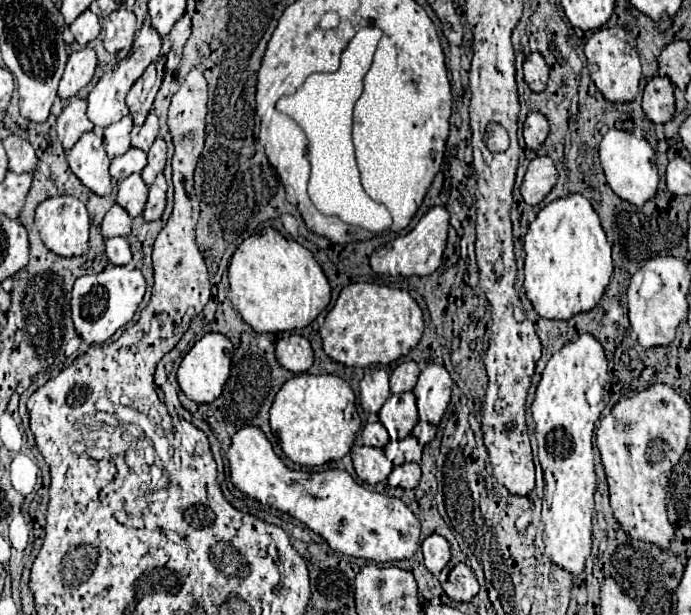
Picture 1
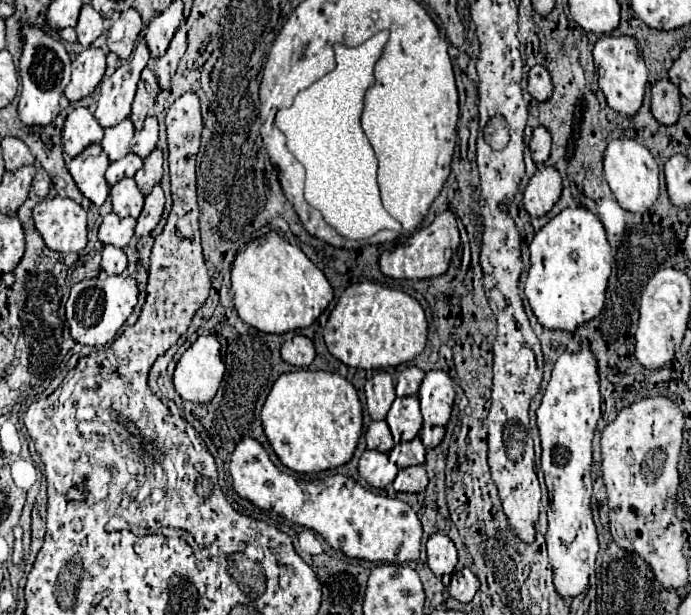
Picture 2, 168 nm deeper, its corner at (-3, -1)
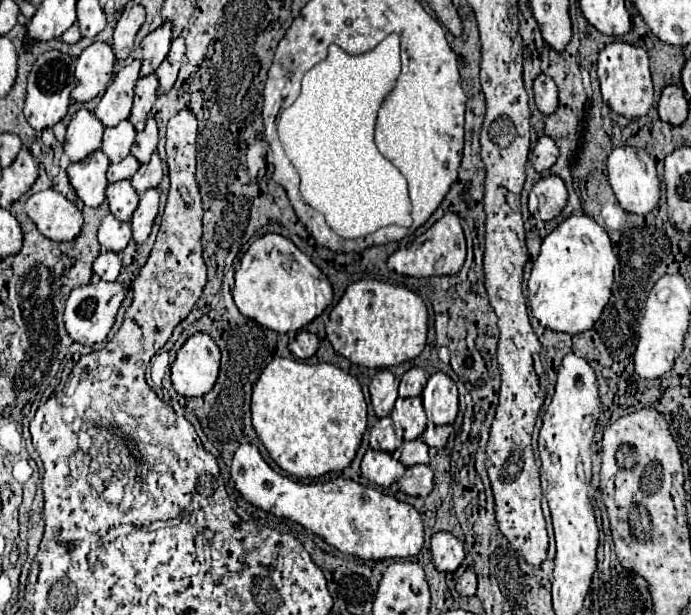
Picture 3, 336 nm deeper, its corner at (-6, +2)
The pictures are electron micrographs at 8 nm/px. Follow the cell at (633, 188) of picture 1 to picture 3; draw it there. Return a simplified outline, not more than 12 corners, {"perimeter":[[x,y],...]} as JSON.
{"perimeter":[[613,149],[609,183],[625,211],[647,215],[661,183],[645,149]]}

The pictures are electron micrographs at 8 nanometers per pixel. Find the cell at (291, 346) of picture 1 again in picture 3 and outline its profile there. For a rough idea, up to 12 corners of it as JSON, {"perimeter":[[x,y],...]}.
{"perimeter":[[301,329],[289,341],[289,351],[297,359],[317,353],[317,335]]}

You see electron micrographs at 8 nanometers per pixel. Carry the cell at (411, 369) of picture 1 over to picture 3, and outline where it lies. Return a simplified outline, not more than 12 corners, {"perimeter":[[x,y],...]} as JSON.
{"perimeter":[[421,367],[401,377],[399,397],[421,395],[427,373]]}

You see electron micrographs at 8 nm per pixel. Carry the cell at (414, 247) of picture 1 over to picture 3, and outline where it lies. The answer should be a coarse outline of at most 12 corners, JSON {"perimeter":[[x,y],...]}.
{"perimeter":[[445,213],[387,267],[399,275],[453,275],[465,261],[461,219]]}

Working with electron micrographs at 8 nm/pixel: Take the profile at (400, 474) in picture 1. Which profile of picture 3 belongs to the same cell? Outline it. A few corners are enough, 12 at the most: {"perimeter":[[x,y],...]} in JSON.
{"perimeter":[[409,467],[397,485],[407,495],[429,495],[433,471]]}

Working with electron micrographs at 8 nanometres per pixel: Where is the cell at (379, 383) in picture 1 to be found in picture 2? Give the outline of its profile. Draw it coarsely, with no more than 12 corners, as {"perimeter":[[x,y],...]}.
{"perimeter":[[388,372],[366,382],[366,408],[372,420],[384,420],[394,398]]}

